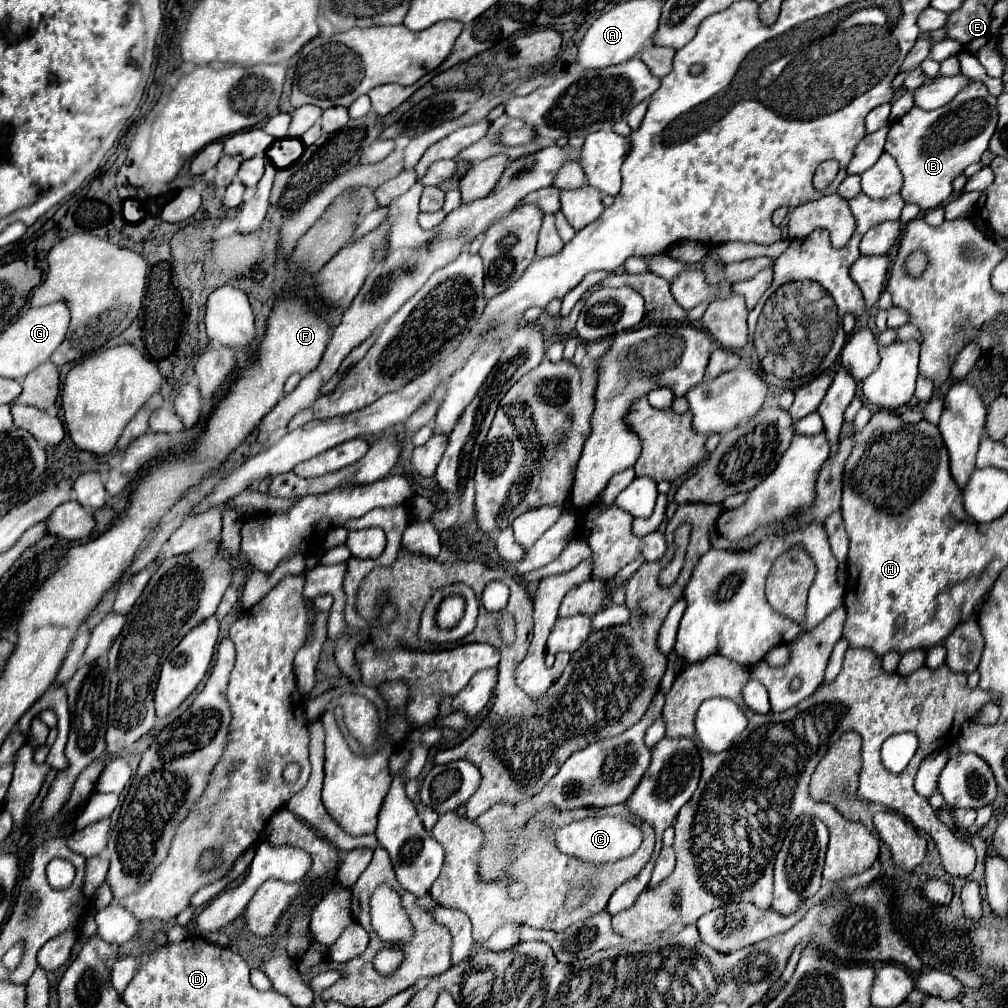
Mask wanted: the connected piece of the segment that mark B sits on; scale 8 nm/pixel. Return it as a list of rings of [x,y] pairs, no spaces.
[[[975,81],[941,109],[925,111],[911,107],[897,119],[887,135],[885,151],[895,157],[901,169],[901,195],[907,195],[905,201],[917,203],[923,211],[939,207],[953,193],[953,179],[971,163],[981,161],[995,131],[997,117],[997,97],[993,97],[981,81]]]

